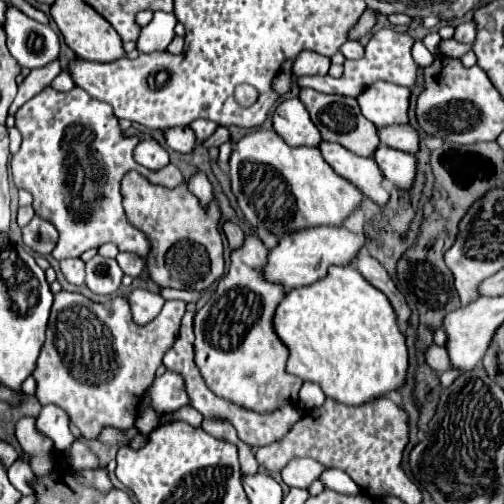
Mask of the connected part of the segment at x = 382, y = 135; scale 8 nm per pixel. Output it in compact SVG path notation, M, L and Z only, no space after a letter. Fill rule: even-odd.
M408 124L384 126L384 128L376 128L376 130L378 130L380 142L384 142L386 146L392 146L396 150L410 152L410 154L414 154L418 150L418 132Z

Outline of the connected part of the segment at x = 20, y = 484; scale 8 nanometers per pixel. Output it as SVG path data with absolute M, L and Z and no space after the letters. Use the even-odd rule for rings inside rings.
M16 460L16 462L10 466L8 476L10 476L12 486L14 486L22 496L30 496L30 494L32 494L32 476L34 476L34 474L30 474L30 468L28 468L24 462Z

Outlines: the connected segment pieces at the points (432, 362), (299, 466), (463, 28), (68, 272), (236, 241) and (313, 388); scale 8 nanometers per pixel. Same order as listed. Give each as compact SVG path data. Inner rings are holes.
M430 344L428 350L424 352L424 358L426 358L426 364L436 370L436 372L444 372L450 368L450 360L448 360L448 352L446 348L442 346L436 346L436 344Z
M294 458L282 468L282 480L290 488L308 488L324 470L318 462L312 462L312 458Z
M472 20L458 24L454 38L456 38L458 42L474 42L474 38L476 38L476 24L474 24Z
M66 258L64 262L60 262L60 268L62 268L64 278L72 286L82 286L84 284L84 262L80 258Z
M224 222L222 230L224 230L224 234L226 234L226 238L228 238L232 250L234 250L236 246L240 246L240 242L244 240L244 232L242 232L242 228L240 228L238 224L234 224L234 222Z
M304 382L304 386L300 388L300 408L302 410L312 410L316 406L320 406L320 402L324 402L326 396L322 392L322 388L314 382Z

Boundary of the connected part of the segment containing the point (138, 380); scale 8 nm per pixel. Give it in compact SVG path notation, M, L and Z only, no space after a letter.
M66 290L58 292L58 294L54 296L54 304L52 304L52 314L50 314L48 330L46 330L46 342L44 342L44 346L42 346L42 352L40 352L40 356L38 356L36 370L34 370L34 380L38 382L36 398L40 400L40 404L56 404L56 406L60 406L62 410L66 410L66 414L70 416L70 420L80 428L82 436L88 438L88 440L90 440L90 438L98 438L100 432L102 432L104 428L108 428L108 426L110 426L110 428L116 428L116 430L130 430L130 428L134 426L134 422L136 422L136 416L138 416L138 406L136 406L136 404L140 402L140 398L144 396L144 392L152 386L154 376L156 376L156 370L158 370L158 366L162 364L164 352L172 346L172 342L176 342L176 334L178 334L178 330L180 330L180 318L184 316L186 306L187 304L184 304L182 300L168 300L168 302L164 304L160 316L158 316L154 322L150 322L148 326L136 326L136 324L132 322L132 314L130 314L130 310L128 310L128 300L122 298L122 296L116 296L116 298L108 300L108 302L104 302L104 304L98 304L98 302L92 302L92 300L84 298L84 296L78 294L78 292L66 292Z

